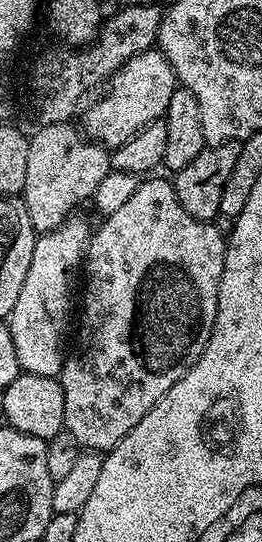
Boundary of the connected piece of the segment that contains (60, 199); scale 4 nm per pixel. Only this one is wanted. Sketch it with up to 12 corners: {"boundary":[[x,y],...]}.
{"boundary":[[78,125],[29,138],[21,197],[35,231],[64,221],[112,168]]}

